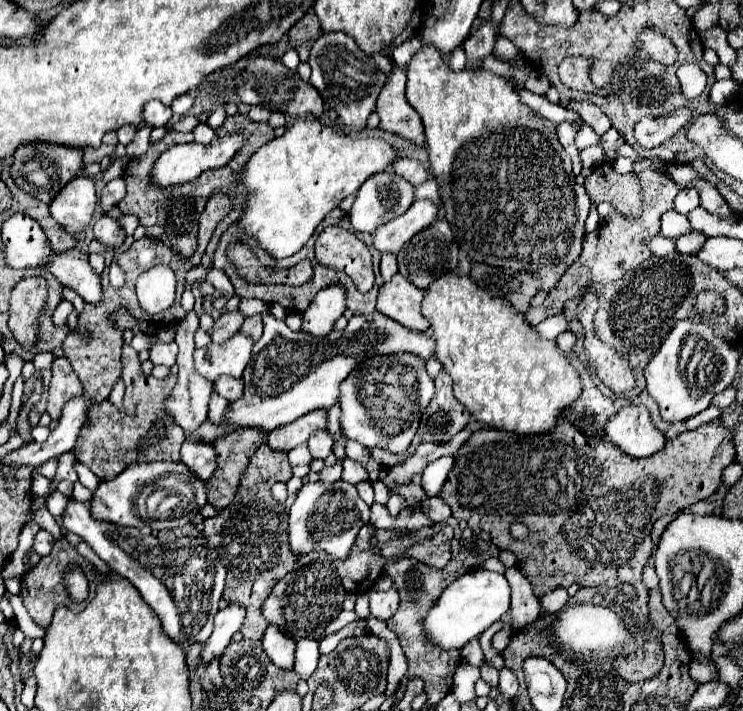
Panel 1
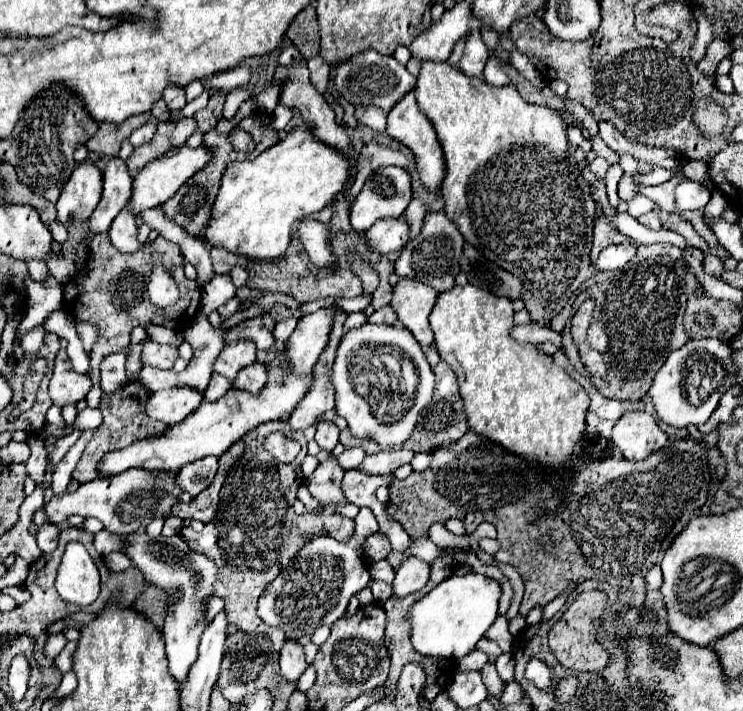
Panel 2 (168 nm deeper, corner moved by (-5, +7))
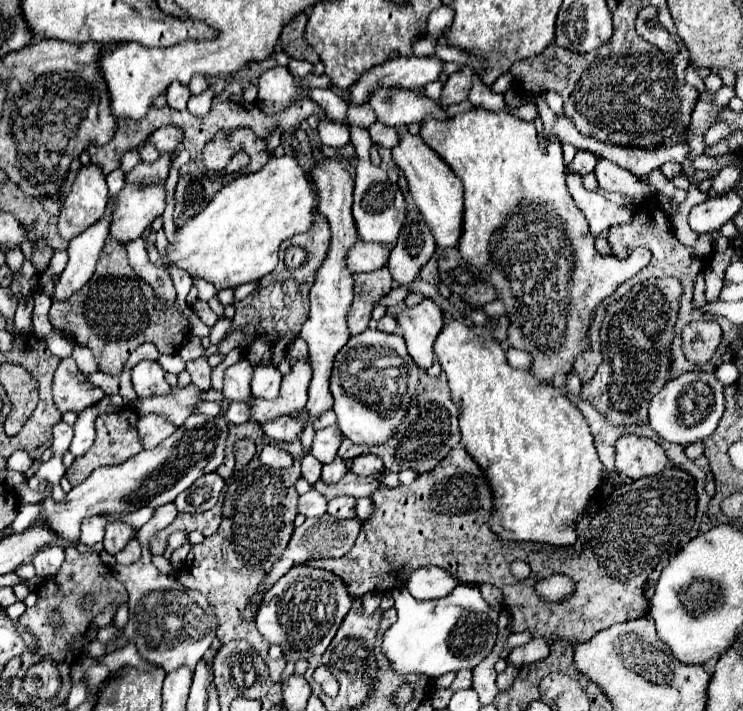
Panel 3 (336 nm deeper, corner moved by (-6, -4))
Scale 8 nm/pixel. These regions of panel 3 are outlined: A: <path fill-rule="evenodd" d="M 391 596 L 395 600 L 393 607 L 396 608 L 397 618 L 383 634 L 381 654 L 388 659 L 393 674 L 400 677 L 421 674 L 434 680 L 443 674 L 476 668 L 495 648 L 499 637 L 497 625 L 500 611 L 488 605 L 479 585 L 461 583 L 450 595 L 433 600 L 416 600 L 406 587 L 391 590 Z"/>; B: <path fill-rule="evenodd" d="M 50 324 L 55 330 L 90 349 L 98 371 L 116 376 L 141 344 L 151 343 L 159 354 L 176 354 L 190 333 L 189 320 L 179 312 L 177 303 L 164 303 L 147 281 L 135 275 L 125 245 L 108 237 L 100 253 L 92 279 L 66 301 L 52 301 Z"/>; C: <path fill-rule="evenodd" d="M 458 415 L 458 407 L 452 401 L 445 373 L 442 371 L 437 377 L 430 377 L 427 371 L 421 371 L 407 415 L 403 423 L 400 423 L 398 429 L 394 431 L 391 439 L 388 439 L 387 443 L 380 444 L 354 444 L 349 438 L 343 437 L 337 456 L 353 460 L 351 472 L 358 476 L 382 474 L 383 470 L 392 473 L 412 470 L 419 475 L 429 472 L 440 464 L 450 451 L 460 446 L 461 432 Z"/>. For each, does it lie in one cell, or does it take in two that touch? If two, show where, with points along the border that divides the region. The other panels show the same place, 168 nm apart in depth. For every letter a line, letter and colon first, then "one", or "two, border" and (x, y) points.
A: one
B: one
C: two, border (352, 459), (365, 453), (373, 453), (382, 461), (385, 469)

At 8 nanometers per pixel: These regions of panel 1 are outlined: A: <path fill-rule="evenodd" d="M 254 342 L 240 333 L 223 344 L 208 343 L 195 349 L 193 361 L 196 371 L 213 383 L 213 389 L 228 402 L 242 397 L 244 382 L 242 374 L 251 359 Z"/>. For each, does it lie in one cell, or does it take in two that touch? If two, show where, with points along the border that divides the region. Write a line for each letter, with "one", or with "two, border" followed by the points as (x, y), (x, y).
A: two, border (240, 377), (225, 374), (212, 382)

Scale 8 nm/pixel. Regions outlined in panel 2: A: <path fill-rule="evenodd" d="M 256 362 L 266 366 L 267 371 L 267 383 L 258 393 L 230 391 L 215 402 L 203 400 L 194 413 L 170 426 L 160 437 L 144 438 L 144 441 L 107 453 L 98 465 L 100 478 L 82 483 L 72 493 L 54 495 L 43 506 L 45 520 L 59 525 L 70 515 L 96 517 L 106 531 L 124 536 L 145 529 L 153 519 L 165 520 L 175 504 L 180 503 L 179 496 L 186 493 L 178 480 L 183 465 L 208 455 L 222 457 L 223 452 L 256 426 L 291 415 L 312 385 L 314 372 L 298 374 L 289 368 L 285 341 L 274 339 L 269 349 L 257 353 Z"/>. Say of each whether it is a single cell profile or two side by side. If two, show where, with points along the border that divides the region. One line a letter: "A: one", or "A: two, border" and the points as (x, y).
A: two, border (177, 474), (149, 473), (142, 467), (132, 467), (100, 478)

